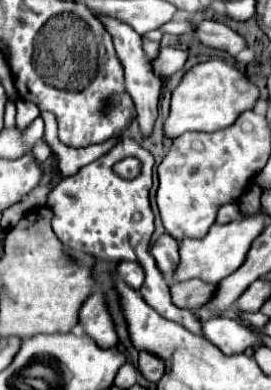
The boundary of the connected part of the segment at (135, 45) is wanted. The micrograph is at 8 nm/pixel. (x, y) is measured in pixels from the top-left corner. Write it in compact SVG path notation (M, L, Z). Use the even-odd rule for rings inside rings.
M101 18L101 22L109 30L109 34L113 36L117 56L119 56L119 60L123 64L123 70L125 70L125 92L129 92L133 102L135 102L139 126L141 126L143 134L149 134L151 128L153 128L153 122L157 118L157 106L159 106L159 98L161 98L161 82L159 82L159 78L153 70L153 64L149 62L149 58L143 52L141 36L137 32L133 32L131 26L127 26L123 22L117 22L113 18Z

